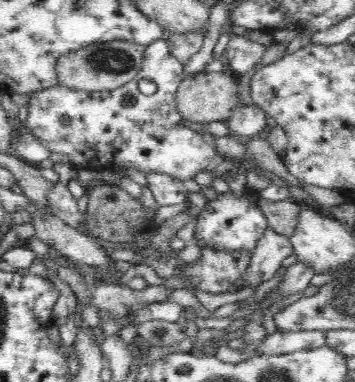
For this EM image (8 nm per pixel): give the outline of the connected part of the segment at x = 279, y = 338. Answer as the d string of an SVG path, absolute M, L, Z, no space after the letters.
M276 331L255 350L256 355L274 356L297 350L314 350L325 345L325 331Z

